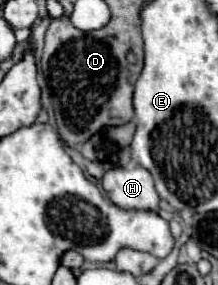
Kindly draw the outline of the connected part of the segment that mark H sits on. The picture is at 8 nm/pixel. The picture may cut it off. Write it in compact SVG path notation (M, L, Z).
M137 165L107 171L101 179L109 199L127 211L159 211L159 195L149 171Z

